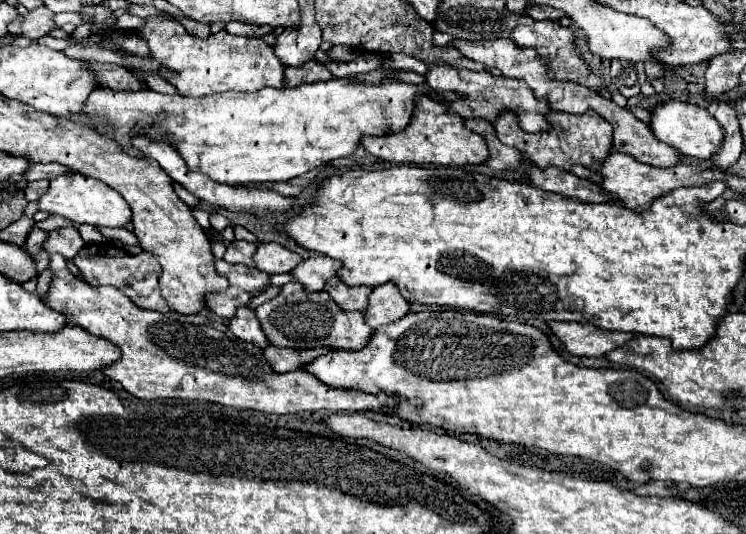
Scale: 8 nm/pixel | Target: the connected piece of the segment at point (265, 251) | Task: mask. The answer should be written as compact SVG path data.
M260 243L254 253L256 267L270 275L272 273L290 273L302 261L304 259L298 253L286 249L280 243Z

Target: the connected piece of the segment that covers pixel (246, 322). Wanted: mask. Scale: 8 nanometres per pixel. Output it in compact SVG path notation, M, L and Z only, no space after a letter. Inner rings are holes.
M246 307L238 309L236 317L230 319L228 327L236 337L242 337L242 341L258 345L260 349L266 349L270 345L266 335L262 333L260 321L258 321L258 317L256 317L256 313L252 309L246 309Z

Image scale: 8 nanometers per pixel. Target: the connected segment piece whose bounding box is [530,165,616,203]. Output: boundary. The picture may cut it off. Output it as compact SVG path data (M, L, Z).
M530 167L530 181L532 185L538 185L546 191L560 193L564 197L572 197L584 203L608 203L616 201L616 195L604 193L600 185L594 185L586 179L576 177L574 173L568 173L558 167L548 167L546 171L540 171L538 167Z

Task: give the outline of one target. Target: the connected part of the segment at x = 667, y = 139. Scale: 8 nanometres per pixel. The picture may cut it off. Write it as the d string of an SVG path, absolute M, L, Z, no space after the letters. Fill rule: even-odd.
M668 101L666 105L656 107L652 111L652 131L660 141L672 145L676 151L702 161L710 159L716 153L716 149L720 149L724 137L722 127L718 125L718 121L714 121L706 107L688 105L682 101Z

